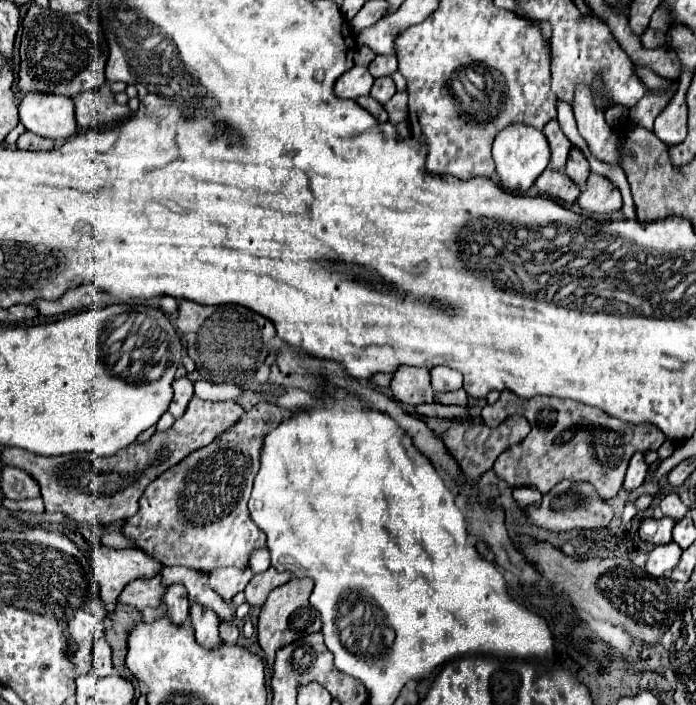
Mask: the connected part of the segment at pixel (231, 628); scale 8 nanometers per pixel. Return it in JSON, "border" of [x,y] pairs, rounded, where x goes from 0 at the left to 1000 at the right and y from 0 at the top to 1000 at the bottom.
{"border":[[[318,882],[315,888],[315,902],[323,913],[338,913],[343,905],[343,891],[335,882]]]}

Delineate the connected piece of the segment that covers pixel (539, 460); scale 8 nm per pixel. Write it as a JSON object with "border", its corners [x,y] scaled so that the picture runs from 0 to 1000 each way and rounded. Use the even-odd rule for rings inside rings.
{"border":[[[720,556],[717,567],[708,576],[700,573],[691,584],[694,599],[703,604],[714,604],[737,587],[757,593],[757,599],[763,601],[763,613],[751,627],[728,635],[714,650],[708,667],[717,678],[734,687],[734,692],[769,689],[777,701],[786,701],[806,681],[829,681],[829,684],[852,687],[861,704],[866,709],[875,709],[895,689],[898,667],[904,661],[907,647],[912,641],[927,644],[932,638],[947,638],[947,633],[955,627],[955,616],[947,613],[941,604],[898,601],[835,570],[789,565],[789,562],[746,567],[734,556]],[[855,635],[864,635],[864,652]]]}

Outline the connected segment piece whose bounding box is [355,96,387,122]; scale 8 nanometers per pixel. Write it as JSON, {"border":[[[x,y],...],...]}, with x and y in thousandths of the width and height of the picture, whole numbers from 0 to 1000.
{"border":[[[522,136],[522,139],[513,139],[510,142],[519,153],[524,153],[527,159],[533,159],[545,173],[556,173],[556,159],[550,153],[550,148],[545,148],[542,142],[536,142],[533,136]]]}

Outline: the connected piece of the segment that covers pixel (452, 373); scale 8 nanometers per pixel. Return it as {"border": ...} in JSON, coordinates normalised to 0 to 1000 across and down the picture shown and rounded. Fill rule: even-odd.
{"border":[[[625,519],[616,525],[619,530],[619,548],[625,556],[639,556],[639,553],[659,553],[665,548],[665,533],[662,528],[645,522],[645,519]]]}

